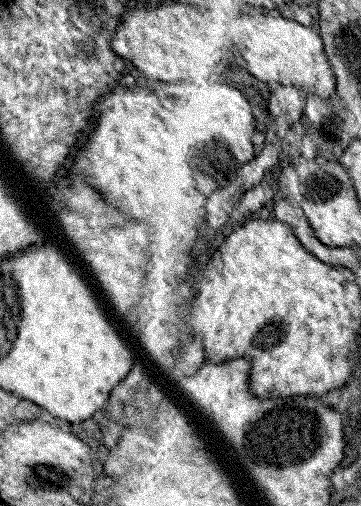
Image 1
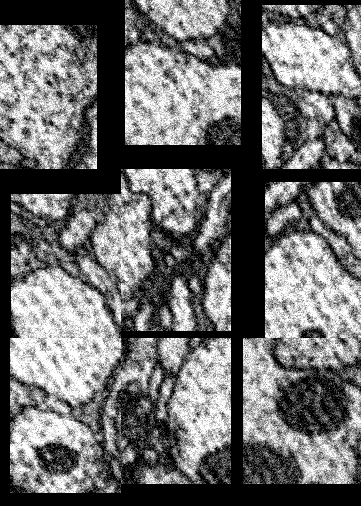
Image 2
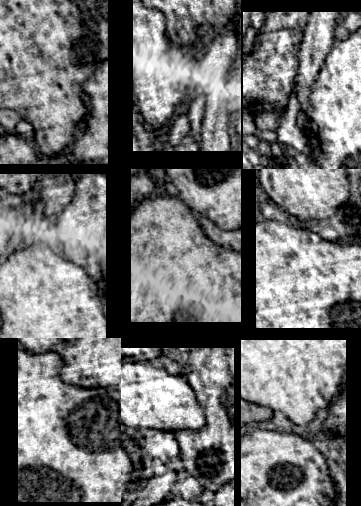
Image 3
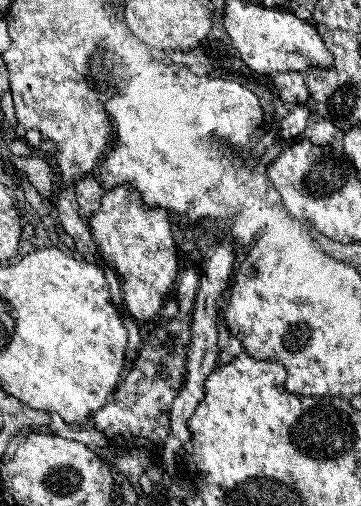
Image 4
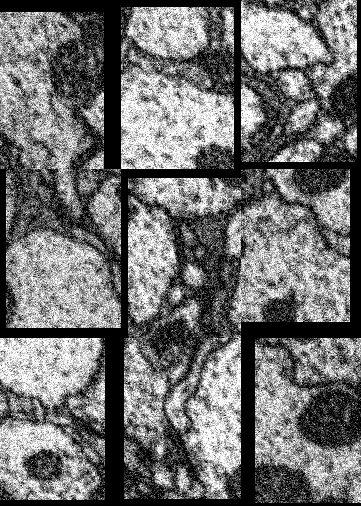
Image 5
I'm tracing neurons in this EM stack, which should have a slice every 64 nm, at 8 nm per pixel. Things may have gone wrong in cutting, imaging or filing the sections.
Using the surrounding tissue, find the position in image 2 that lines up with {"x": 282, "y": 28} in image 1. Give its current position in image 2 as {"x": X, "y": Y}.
{"x": 308, "y": 38}

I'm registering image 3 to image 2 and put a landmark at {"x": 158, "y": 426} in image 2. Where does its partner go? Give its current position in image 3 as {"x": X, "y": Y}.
{"x": 298, "y": 125}

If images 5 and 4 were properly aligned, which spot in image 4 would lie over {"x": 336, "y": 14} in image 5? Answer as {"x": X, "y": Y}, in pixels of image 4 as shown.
{"x": 334, "y": 14}

